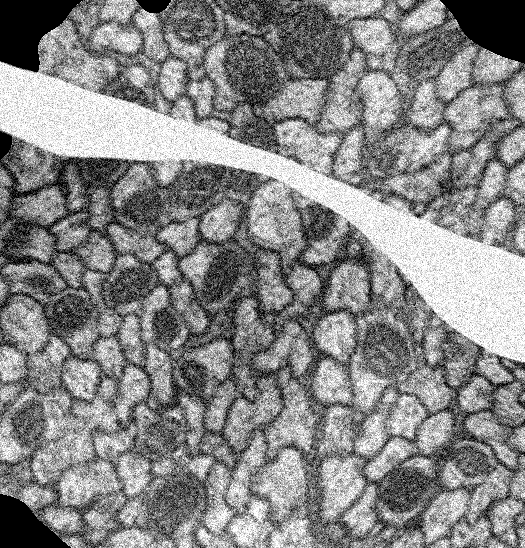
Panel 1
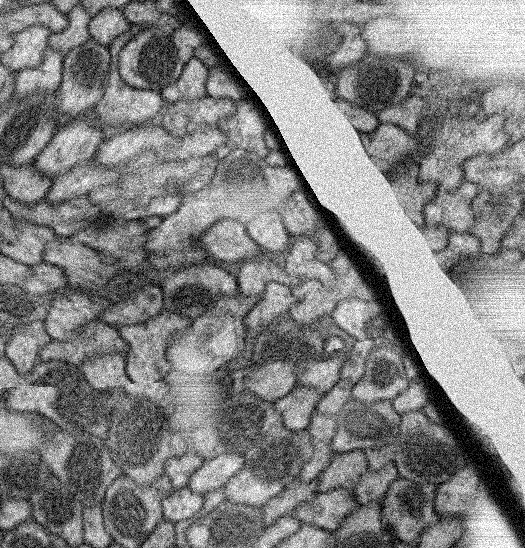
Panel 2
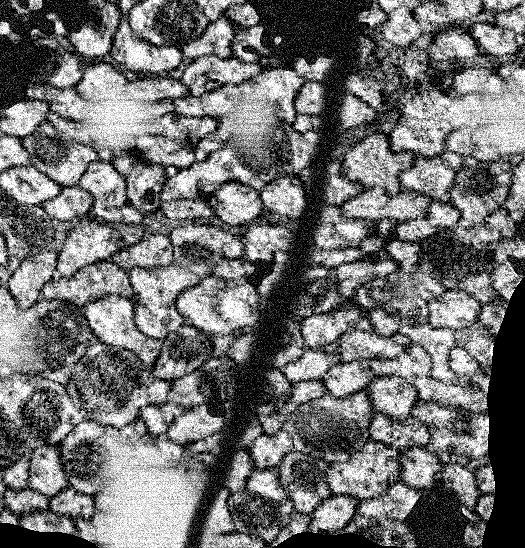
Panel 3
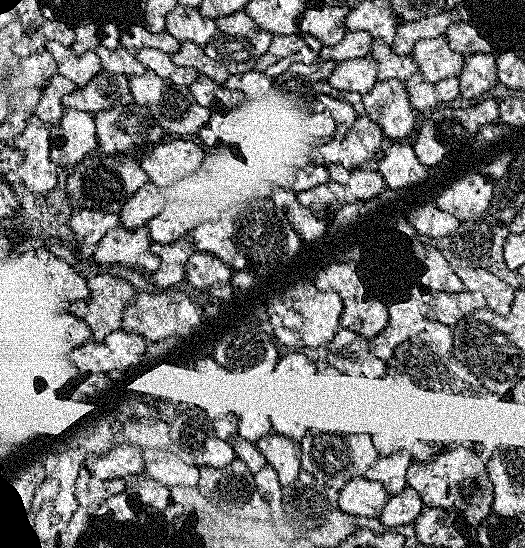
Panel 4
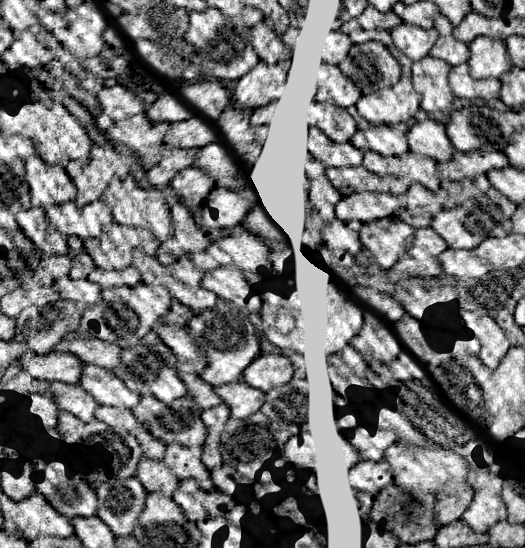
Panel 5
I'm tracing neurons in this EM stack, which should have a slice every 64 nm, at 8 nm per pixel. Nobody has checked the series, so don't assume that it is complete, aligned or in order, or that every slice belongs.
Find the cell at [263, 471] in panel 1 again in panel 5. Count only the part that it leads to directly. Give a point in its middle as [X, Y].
[91, 178]

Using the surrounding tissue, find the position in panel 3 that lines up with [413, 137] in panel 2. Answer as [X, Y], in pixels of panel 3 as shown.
[380, 109]

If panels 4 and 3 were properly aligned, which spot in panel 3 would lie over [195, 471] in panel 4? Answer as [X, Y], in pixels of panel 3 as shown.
[287, 367]

